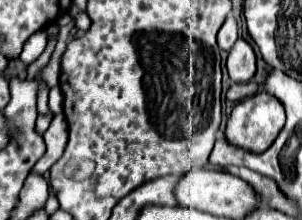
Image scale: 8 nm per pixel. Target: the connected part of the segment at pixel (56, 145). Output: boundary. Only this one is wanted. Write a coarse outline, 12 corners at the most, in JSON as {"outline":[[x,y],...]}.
{"outline":[[54,115],[44,133],[46,153],[34,165],[34,175],[46,173],[64,153],[68,123]]}

